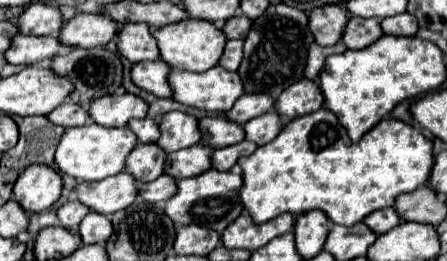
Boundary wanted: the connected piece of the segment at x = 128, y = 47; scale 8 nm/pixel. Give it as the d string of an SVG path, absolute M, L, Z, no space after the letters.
M125 24L119 34L117 48L119 48L119 54L133 64L161 58L157 40L149 24Z

